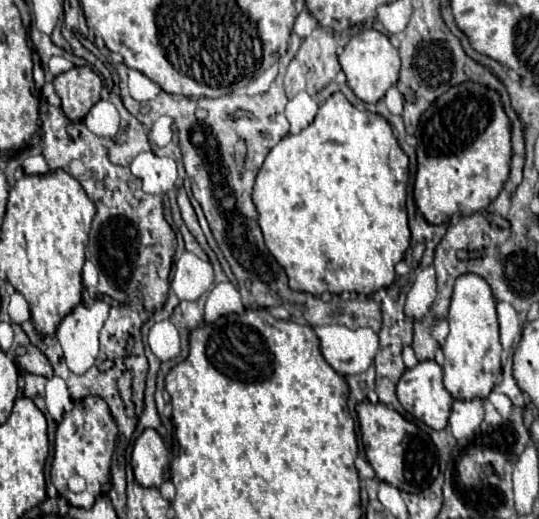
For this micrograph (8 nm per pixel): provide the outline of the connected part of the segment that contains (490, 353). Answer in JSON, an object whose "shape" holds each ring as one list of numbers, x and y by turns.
{"shape":[[465,274,455,282,455,290,449,306,449,334,443,348,445,354,445,388,453,398,471,400,471,398,487,398,493,390,497,374,501,372,501,340,499,340,499,322,495,312,493,290,481,276]]}

